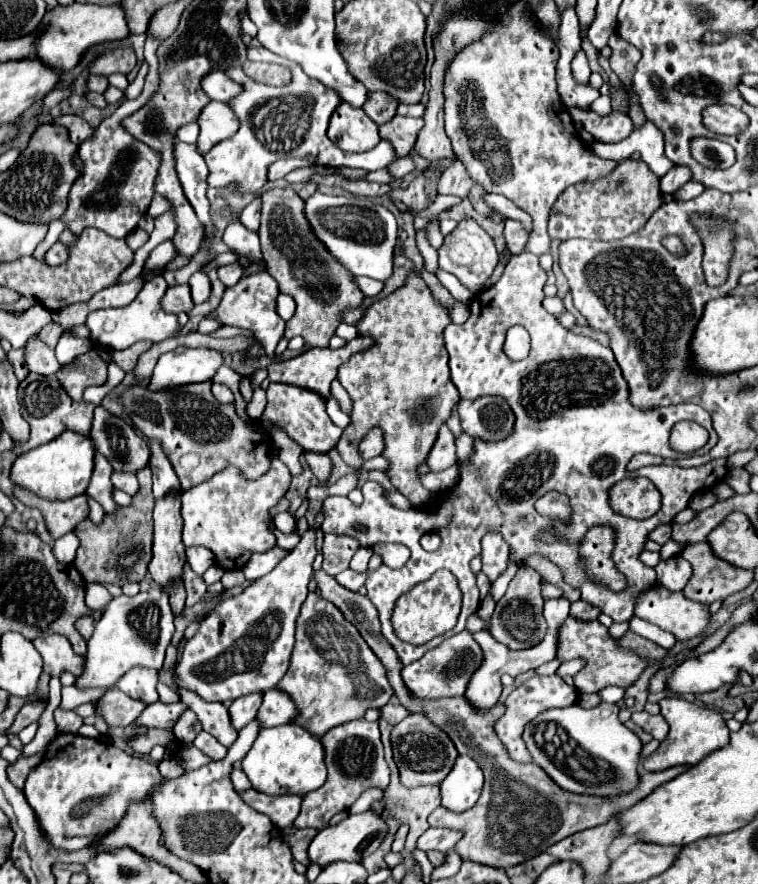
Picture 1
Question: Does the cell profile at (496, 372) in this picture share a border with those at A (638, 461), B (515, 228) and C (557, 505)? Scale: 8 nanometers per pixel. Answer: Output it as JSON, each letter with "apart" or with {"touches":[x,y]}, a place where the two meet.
{"A":{"touches":[647,453]},"B":{"touches":[517,253]},"C":{"touches":[557,518]}}

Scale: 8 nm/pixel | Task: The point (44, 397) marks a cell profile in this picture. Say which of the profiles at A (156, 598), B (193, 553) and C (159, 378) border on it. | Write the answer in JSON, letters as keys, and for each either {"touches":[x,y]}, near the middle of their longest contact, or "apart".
{"A":"apart","B":"apart","C":"apart"}

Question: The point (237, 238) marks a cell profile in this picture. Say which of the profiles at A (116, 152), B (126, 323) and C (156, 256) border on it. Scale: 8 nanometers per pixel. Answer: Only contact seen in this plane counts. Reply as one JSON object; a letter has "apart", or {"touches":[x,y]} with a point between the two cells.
{"A":"apart","B":"apart","C":"apart"}

